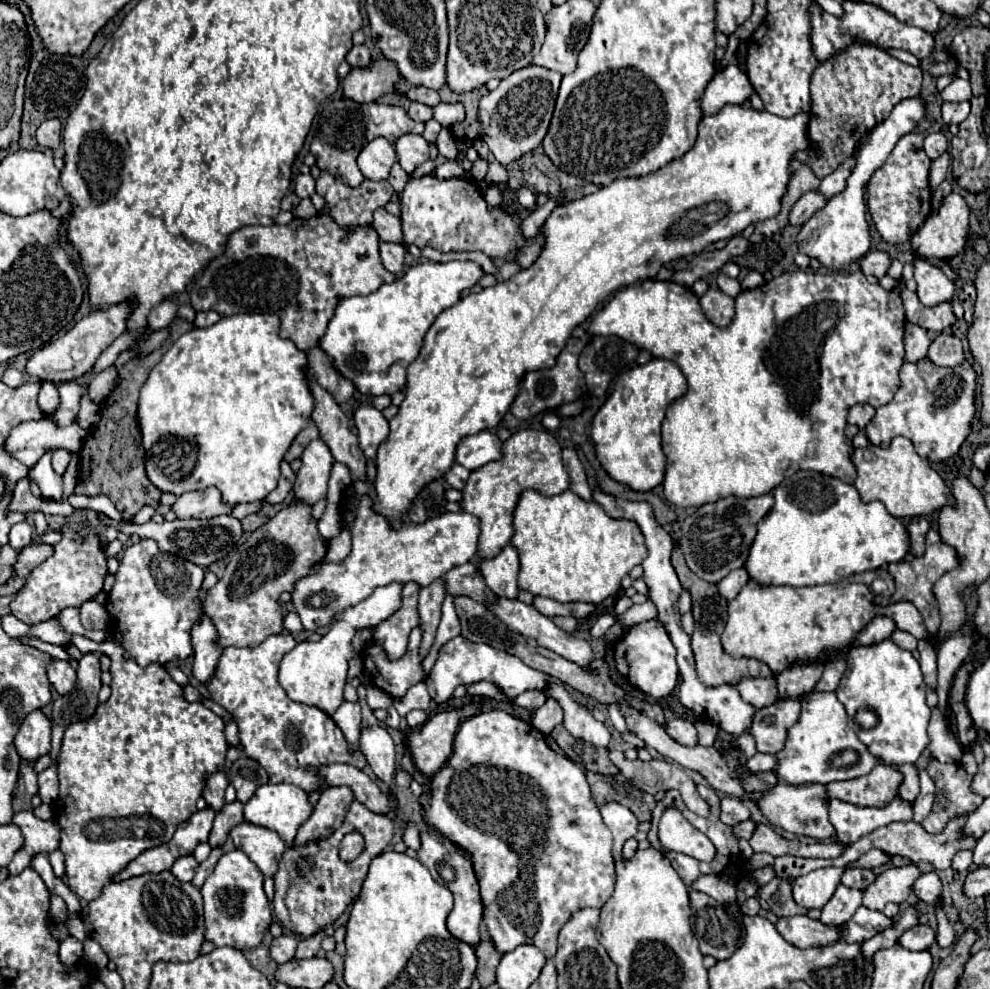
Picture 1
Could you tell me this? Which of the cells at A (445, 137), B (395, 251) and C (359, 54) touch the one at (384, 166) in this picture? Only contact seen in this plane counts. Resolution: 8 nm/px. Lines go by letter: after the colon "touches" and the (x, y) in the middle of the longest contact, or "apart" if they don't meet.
A: apart
B: apart
C: apart

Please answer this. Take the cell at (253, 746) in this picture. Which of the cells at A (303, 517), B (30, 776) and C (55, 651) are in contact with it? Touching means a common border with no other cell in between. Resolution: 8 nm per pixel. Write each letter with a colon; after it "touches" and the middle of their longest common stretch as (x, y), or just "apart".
A: touches (254, 646)
B: apart
C: apart

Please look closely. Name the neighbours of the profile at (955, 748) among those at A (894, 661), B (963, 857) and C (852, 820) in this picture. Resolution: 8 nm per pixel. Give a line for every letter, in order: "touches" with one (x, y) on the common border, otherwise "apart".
A: touches (927, 727)
B: apart
C: apart

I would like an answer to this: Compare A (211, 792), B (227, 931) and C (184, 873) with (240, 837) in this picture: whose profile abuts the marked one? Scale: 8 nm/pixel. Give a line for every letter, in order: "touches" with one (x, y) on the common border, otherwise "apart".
A: apart
B: touches (250, 859)
C: apart

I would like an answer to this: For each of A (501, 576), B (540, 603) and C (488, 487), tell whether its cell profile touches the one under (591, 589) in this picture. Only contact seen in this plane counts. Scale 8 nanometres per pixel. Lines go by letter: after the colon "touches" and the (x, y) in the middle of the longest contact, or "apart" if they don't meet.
A: touches (519, 564)
B: touches (554, 599)
C: touches (520, 497)

